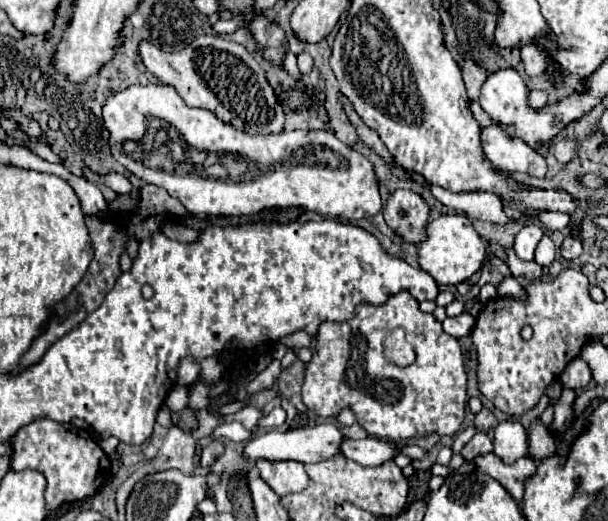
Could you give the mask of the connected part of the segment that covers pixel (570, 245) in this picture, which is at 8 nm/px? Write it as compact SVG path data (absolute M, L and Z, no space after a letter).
M567 236L561 244L561 252L563 252L563 258L567 258L567 260L579 256L581 254L581 240L577 240L573 236Z

